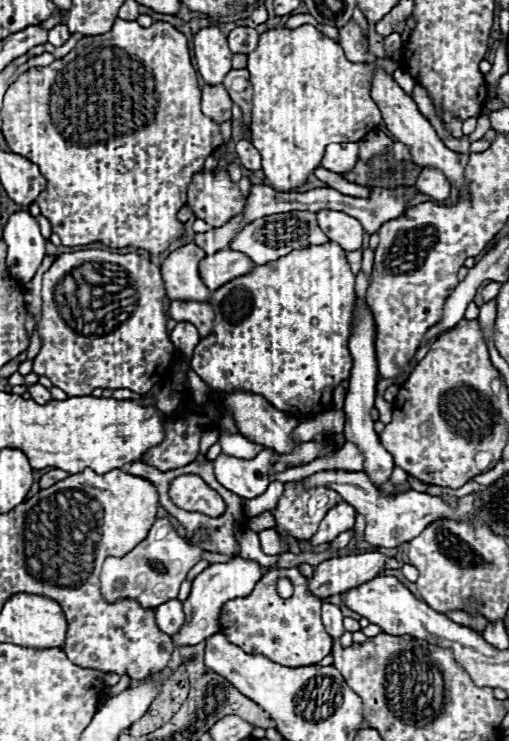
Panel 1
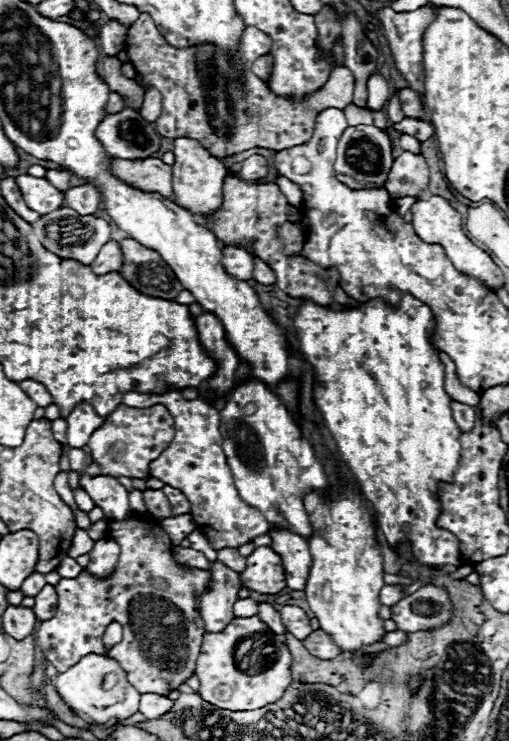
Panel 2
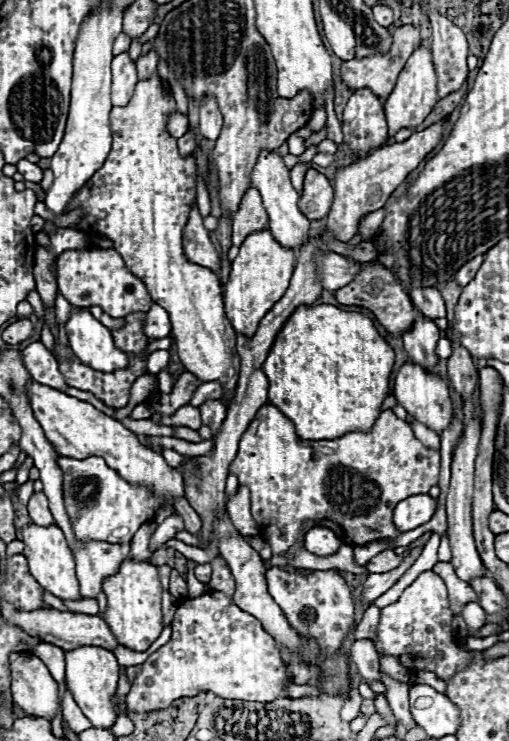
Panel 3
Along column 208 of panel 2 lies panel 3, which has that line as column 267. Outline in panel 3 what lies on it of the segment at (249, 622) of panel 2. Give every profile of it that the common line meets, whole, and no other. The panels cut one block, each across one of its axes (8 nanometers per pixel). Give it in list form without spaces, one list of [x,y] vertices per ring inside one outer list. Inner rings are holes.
[[[212,590],[200,598],[186,598],[180,602],[172,620],[172,638],[150,654],[144,664],[140,664],[140,672],[126,694],[124,706],[128,712],[152,712],[170,706],[170,702],[176,698],[190,698],[200,692],[214,692],[220,698],[244,702],[270,702],[276,698],[286,698],[284,688],[288,684],[292,684],[292,678],[282,662],[276,640],[264,632],[262,624],[254,616],[234,606],[224,592]]]

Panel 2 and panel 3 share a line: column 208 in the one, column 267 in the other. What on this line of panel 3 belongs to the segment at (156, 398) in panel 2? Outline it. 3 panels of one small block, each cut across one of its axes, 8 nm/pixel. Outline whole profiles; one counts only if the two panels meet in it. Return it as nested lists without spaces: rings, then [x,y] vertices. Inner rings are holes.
[[[266,404],[262,406],[258,412],[256,412],[256,418],[250,422],[248,430],[242,434],[240,438],[240,448],[238,448],[238,454],[234,458],[234,462],[230,464],[230,472],[238,478],[238,482],[242,486],[246,486],[250,490],[250,510],[252,510],[252,518],[256,520],[258,524],[258,530],[260,530],[260,536],[270,544],[272,552],[278,556],[278,554],[284,554],[288,552],[290,548],[294,548],[296,544],[302,546],[302,540],[306,536],[306,532],[302,530],[304,524],[308,522],[310,528],[312,526],[322,526],[322,528],[330,528],[344,544],[348,546],[366,546],[370,542],[384,542],[384,540],[396,540],[400,536],[398,528],[394,526],[392,522],[392,512],[396,508],[398,502],[406,500],[408,496],[416,496],[416,494],[428,494],[428,490],[432,486],[438,484],[438,472],[440,472],[440,452],[434,452],[430,448],[424,448],[416,438],[414,438],[414,432],[412,432],[412,426],[406,422],[406,420],[400,420],[396,418],[396,414],[392,410],[384,410],[376,424],[372,426],[372,430],[368,434],[360,434],[360,432],[348,432],[344,434],[342,438],[338,440],[302,440],[298,438],[296,430],[294,430],[294,424],[272,404]]]

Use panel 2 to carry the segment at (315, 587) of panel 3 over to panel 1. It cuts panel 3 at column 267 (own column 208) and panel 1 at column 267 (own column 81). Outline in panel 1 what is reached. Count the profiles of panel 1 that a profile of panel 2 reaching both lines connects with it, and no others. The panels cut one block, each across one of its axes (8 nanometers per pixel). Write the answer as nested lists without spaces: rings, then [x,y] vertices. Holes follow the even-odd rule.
[[[275,568],[267,572],[256,584],[250,596],[234,598],[234,604],[224,604],[220,610],[220,632],[232,644],[238,644],[246,654],[260,654],[276,664],[298,668],[318,664],[332,650],[332,636],[326,634],[320,620],[322,602],[310,596],[306,578],[298,568]],[[286,578],[294,586],[292,598],[284,600],[276,592],[276,580]]]

